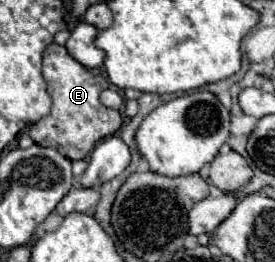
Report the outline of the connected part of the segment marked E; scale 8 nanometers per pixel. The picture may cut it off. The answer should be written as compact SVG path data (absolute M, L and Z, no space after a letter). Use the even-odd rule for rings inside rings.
M53 42L47 46L43 54L43 76L49 84L49 94L53 98L51 114L39 120L35 126L29 128L29 136L39 144L47 148L55 148L69 160L87 158L87 154L95 148L97 142L101 142L107 136L113 136L123 118L117 110L111 110L101 104L99 96L103 90L109 88L109 80L105 76L91 74L89 68L79 64L65 46Z

